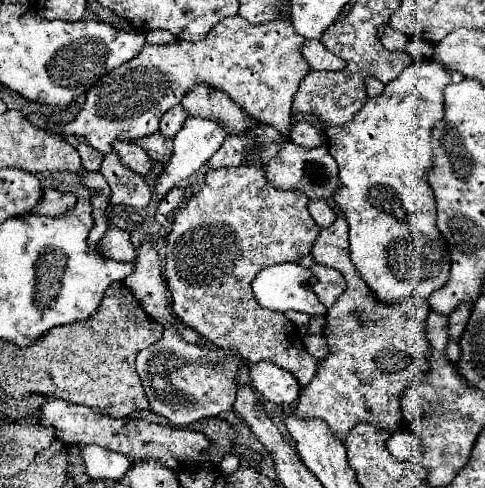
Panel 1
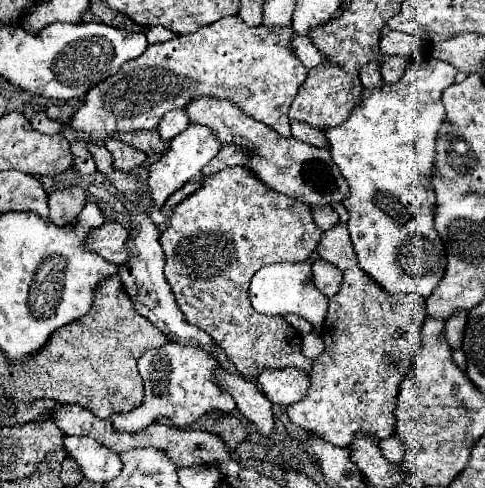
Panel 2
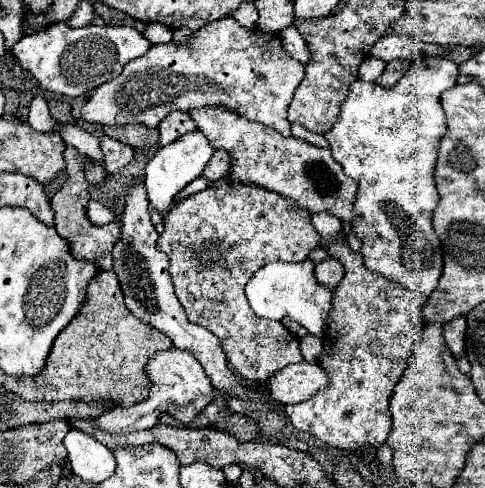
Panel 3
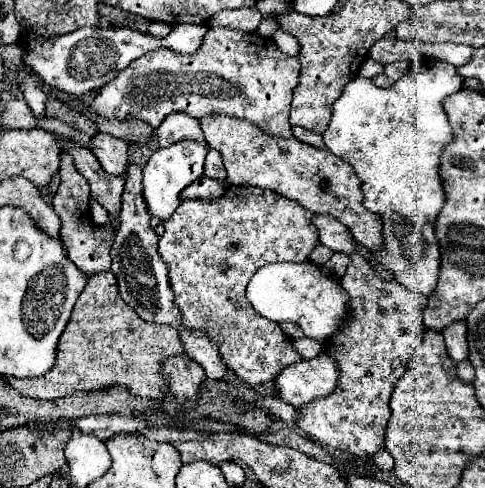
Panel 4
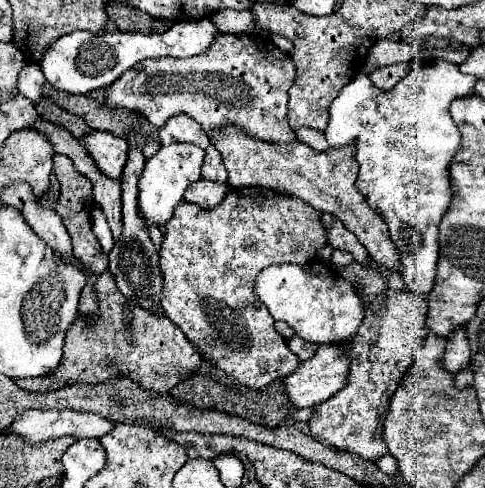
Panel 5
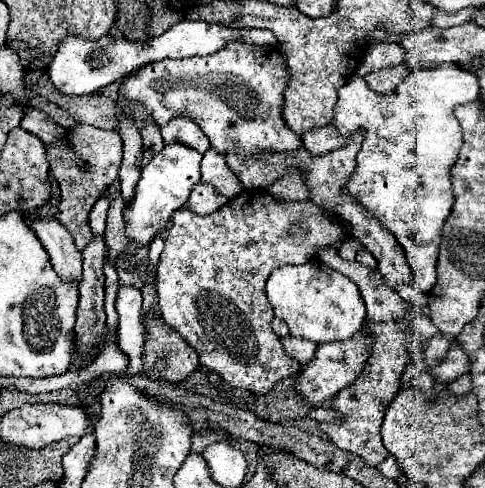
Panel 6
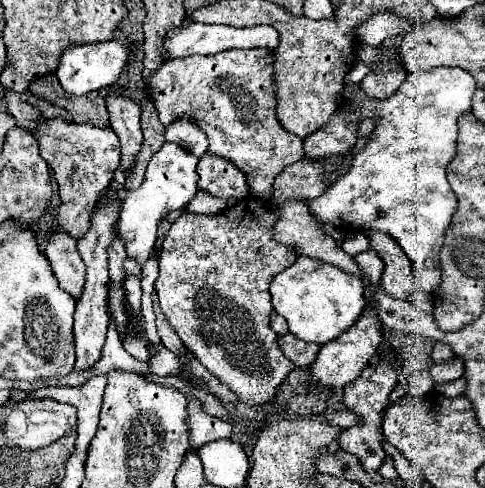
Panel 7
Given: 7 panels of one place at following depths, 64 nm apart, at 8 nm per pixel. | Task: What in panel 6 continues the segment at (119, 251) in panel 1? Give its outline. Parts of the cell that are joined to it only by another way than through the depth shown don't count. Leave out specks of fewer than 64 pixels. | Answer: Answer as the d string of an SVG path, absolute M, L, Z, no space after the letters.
M76 126L66 130L66 136L46 146L46 158L52 170L52 176L60 184L60 206L56 212L56 220L66 226L66 230L74 236L78 250L82 250L92 238L92 230L88 224L88 214L100 192L104 192L116 178L122 160L122 138L116 130L100 130L94 126Z

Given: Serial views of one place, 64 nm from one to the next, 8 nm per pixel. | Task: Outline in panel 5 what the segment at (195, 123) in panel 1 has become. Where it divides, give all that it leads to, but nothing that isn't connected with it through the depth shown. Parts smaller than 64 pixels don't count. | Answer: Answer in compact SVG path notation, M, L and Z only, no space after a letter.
M170 144L170 146L162 146L158 150L158 154L154 154L146 164L144 164L144 172L138 180L138 212L140 218L144 220L146 230L150 230L152 224L156 226L164 226L172 214L174 208L178 204L184 202L184 192L192 182L200 180L200 166L204 160L204 150L196 148L192 144Z

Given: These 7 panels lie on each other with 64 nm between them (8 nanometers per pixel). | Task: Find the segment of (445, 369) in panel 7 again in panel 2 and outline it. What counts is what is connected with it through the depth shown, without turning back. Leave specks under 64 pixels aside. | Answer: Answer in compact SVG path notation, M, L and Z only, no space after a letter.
M464 310L456 312L454 316L448 318L446 326L444 326L444 332L446 332L446 340L450 344L452 350L458 350L462 348L462 334L464 334L464 326L466 326L466 314Z

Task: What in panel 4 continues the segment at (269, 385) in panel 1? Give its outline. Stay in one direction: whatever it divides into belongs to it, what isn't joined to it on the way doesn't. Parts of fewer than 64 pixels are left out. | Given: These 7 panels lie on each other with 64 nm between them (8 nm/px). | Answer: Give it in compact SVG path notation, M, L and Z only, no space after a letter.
M320 352L312 360L300 360L282 370L276 378L280 398L294 408L302 408L316 398L326 398L338 386L340 368L328 352Z

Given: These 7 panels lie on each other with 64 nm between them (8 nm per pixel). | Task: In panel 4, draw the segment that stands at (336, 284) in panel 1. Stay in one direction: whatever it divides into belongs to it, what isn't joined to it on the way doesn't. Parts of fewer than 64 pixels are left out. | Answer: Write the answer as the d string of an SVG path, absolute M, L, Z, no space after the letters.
M334 254L334 256L322 266L322 270L328 272L328 274L332 274L332 276L334 276L334 272L336 272L336 274L344 274L346 268L348 268L346 264L350 264L350 256L348 256L348 254Z

